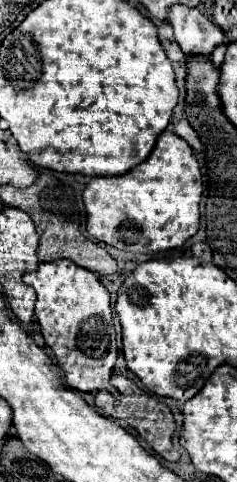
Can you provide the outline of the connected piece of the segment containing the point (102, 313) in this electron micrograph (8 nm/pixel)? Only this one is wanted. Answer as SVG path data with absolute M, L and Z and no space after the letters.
M69 259L39 263L35 273L23 277L37 293L35 317L41 325L41 333L47 345L53 349L59 367L65 373L65 381L71 389L83 393L109 391L115 397L119 391L109 383L115 359L117 343L111 319L109 293L101 285L99 277Z

